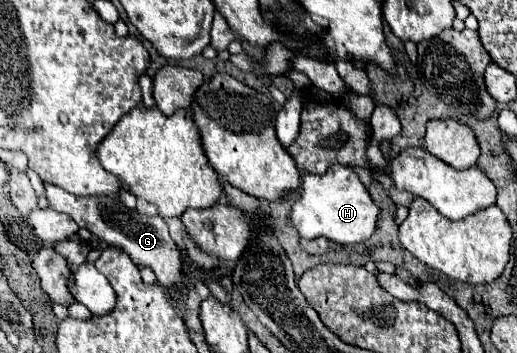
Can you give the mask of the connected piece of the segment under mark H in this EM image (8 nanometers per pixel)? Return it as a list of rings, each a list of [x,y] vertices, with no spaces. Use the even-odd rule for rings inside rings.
[[[334,164],[322,176],[306,174],[300,198],[294,202],[288,218],[304,240],[316,240],[324,236],[342,246],[350,246],[364,242],[374,234],[378,212],[378,206],[372,202],[356,172],[350,166]]]

